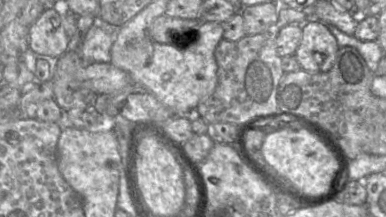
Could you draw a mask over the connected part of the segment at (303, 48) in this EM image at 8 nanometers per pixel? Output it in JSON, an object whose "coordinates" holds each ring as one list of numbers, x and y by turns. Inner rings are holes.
{"coordinates":[[310,17,302,25,302,37,294,55,301,69,319,73,332,67,338,50,337,40,328,25]]}

